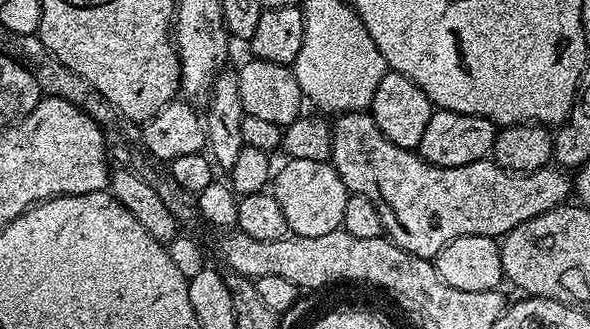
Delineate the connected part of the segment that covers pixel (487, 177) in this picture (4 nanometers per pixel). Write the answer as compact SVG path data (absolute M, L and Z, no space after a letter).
M367 110L362 112L344 112L334 117L331 124L331 158L329 162L337 170L337 174L341 178L343 185L347 188L348 193L356 196L368 196L371 199L373 206L377 208L377 214L381 216L381 226L383 227L386 239L390 240L391 243L401 250L405 250L409 254L420 256L426 260L431 260L438 256L442 248L449 246L449 242L453 242L462 236L494 236L502 238L517 226L521 226L521 222L529 222L529 218L537 218L537 214L541 214L545 210L553 210L558 204L564 203L573 192L572 177L558 166L548 166L536 172L506 172L504 168L497 166L495 161L490 158L478 160L477 162L469 162L469 166L453 166L452 168L442 168L441 166L427 164L412 149L402 148L393 142L389 142L389 138L385 138L385 134L381 134L381 130L375 124L370 111Z

